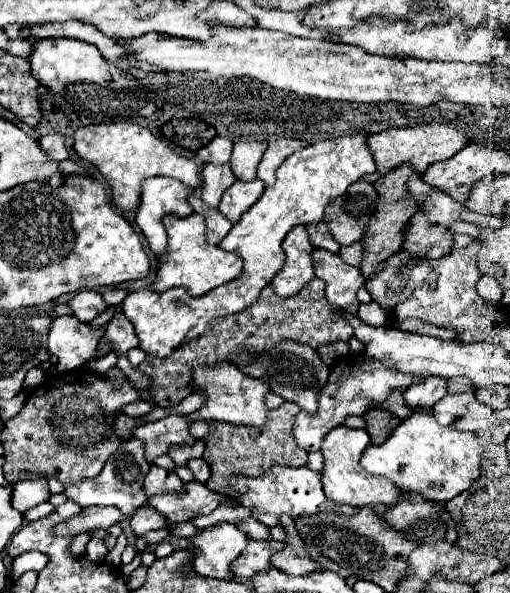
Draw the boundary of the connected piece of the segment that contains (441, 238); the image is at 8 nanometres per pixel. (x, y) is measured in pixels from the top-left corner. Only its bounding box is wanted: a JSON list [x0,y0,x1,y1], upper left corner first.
[403,211,453,261]

